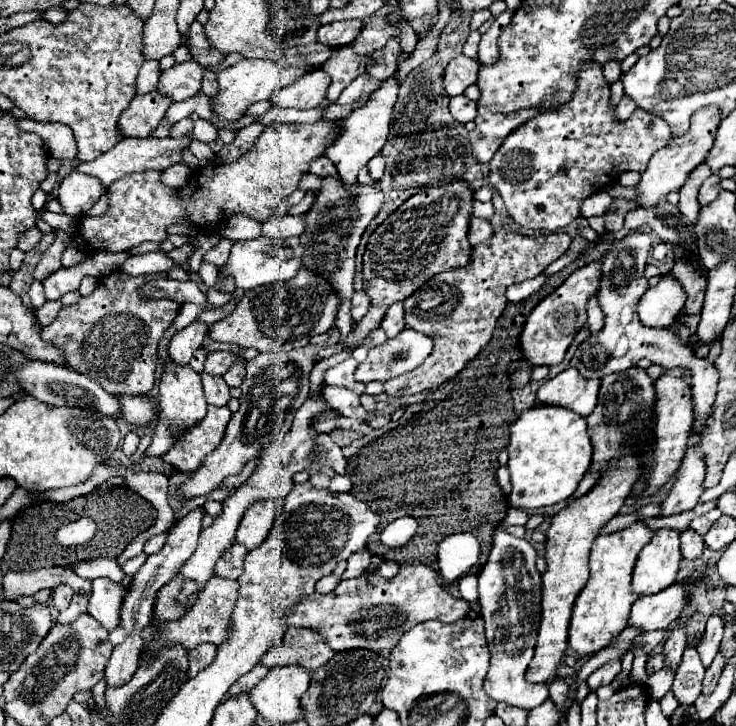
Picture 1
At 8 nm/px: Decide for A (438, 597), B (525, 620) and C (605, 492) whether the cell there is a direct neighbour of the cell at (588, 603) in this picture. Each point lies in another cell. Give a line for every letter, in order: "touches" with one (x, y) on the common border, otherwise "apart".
A: apart
B: apart
C: touches (580, 590)

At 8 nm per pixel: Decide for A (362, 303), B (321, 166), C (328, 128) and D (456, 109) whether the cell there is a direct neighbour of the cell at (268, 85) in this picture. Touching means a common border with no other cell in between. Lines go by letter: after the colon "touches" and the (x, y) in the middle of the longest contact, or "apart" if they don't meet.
A: apart
B: apart
C: apart
D: apart

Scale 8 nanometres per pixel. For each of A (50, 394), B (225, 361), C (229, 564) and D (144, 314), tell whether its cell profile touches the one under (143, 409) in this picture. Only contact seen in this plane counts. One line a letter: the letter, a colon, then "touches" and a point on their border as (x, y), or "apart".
A: touches (119, 405)
B: apart
C: apart
D: touches (131, 395)

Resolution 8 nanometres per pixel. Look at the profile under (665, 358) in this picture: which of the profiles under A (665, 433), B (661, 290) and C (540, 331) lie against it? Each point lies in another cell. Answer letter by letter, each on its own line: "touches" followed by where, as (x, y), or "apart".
A: touches (693, 406)
B: touches (639, 317)
C: touches (599, 281)

